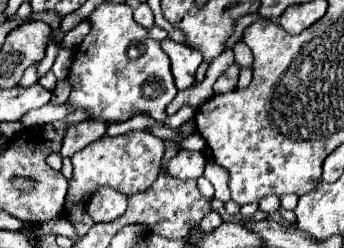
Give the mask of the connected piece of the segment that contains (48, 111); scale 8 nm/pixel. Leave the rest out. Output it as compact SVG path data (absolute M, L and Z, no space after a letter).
M41 106L37 110L31 110L27 112L23 118L21 118L21 124L31 128L31 126L37 126L37 124L45 124L45 122L55 122L55 120L61 120L65 114L69 112L69 106Z

